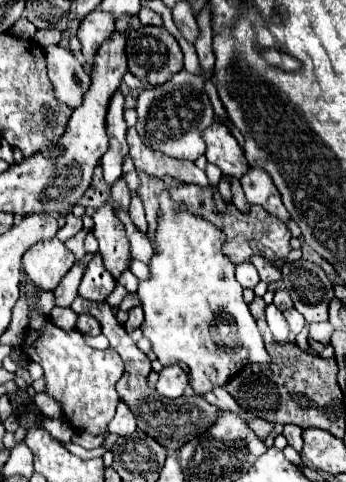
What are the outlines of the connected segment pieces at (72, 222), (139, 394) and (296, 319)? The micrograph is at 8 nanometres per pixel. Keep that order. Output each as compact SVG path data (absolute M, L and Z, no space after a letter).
M68 214L68 216L66 216L66 226L60 228L56 236L58 236L62 242L66 242L66 240L72 238L74 234L78 234L80 230L82 230L82 219L76 218L74 214Z
M80 296L72 302L70 306L76 314L92 314L96 320L100 320L102 326L102 334L110 340L110 348L114 348L120 358L126 364L126 370L122 374L122 380L118 380L118 396L120 400L132 410L132 414L136 416L138 422L138 430L142 430L144 434L148 434L150 438L154 438L160 446L164 446L168 452L176 452L180 450L188 440L194 440L198 436L202 436L206 430L210 430L214 426L214 420L218 418L220 408L208 404L202 396L194 396L194 394L184 394L178 400L166 400L158 394L156 388L148 386L148 374L152 370L150 360L144 352L138 350L138 346L134 344L134 340L130 338L130 334L126 332L126 328L116 320L114 312L110 310L110 306L106 302L90 302L90 300L82 300Z
M291 309L284 313L284 316L289 324L290 332L292 335L298 334L305 325L303 316L295 309Z

